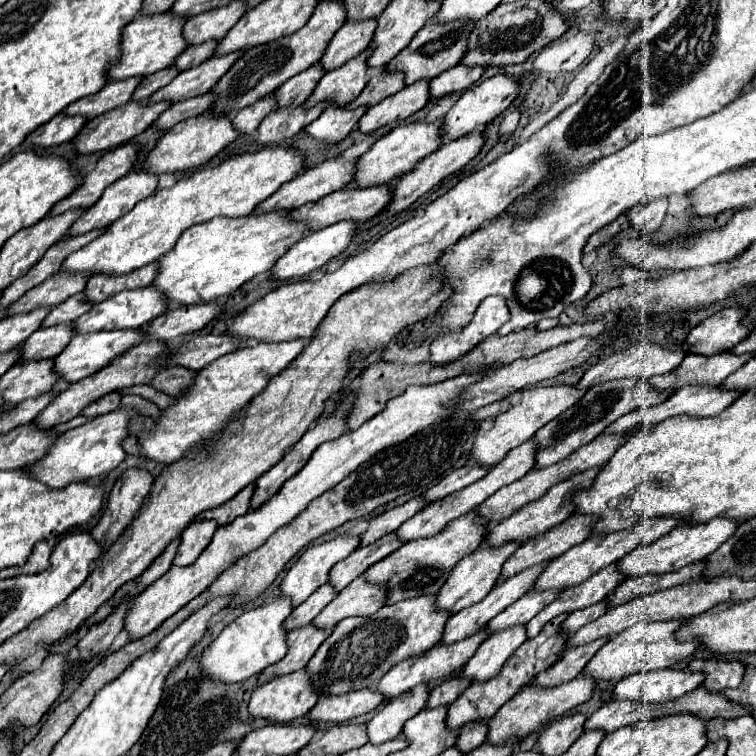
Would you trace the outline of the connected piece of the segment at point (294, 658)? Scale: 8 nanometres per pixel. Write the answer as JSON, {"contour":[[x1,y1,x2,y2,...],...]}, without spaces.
{"contour":[[307,624,295,630,289,630,287,634,287,644,289,644,289,652,283,660,271,664,269,668,265,668,259,676,259,684,273,680,275,676,283,676,295,670,301,670,307,666,307,662,313,658,313,654,319,650,319,646,327,640,329,632]]}

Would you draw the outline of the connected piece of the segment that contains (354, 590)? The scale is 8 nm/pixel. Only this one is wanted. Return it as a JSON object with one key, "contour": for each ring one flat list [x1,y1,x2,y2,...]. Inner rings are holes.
{"contour":[[359,576,339,592,339,596,313,620,313,624,319,624,321,628,333,628,337,622,349,616,369,616,377,612,385,606,385,602,385,584,371,584]]}

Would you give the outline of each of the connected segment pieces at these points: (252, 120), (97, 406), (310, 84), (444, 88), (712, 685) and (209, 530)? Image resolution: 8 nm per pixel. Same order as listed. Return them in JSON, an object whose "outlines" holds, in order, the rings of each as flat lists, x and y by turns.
{"outlines":[[[267,94,263,96,261,100,257,100,255,104,243,108,243,112,239,112,235,118,233,118,233,124,235,128,241,132,241,134,251,134,253,130,257,130,259,122,267,116,267,112,271,112,271,108,275,108,277,100,273,94]],[[109,392,107,396,95,400,93,404,89,404,81,414,87,416,87,418,95,418,95,416,101,416,101,414,107,414,107,412,113,412,121,406,121,394,119,392]],[[313,64,305,72,299,72,297,76,293,76,287,84,281,84,281,88,277,90,277,96,279,96,279,106,277,108,283,108,283,104,305,102,311,96,311,92,315,90,315,84,319,84,317,80,323,74,325,74,323,68,319,64]],[[457,64,445,70,441,76,431,80,431,98,441,98,451,92,463,92,471,88,483,74,485,66,465,66]],[[709,658,709,660,693,660,689,662,689,670,703,672,705,688,711,692,723,692,725,688,737,688,743,680,745,666,737,660,721,660,721,658]],[[193,522,181,532,181,544,177,548,177,554,173,558,175,566,191,566,199,554,209,546,213,534,217,530,215,522]]]}

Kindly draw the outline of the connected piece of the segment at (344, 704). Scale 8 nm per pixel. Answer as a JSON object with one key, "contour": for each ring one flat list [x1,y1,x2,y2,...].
{"contour":[[371,686,341,696,323,696,309,712,313,722,347,722,361,716,383,702,383,696]]}

